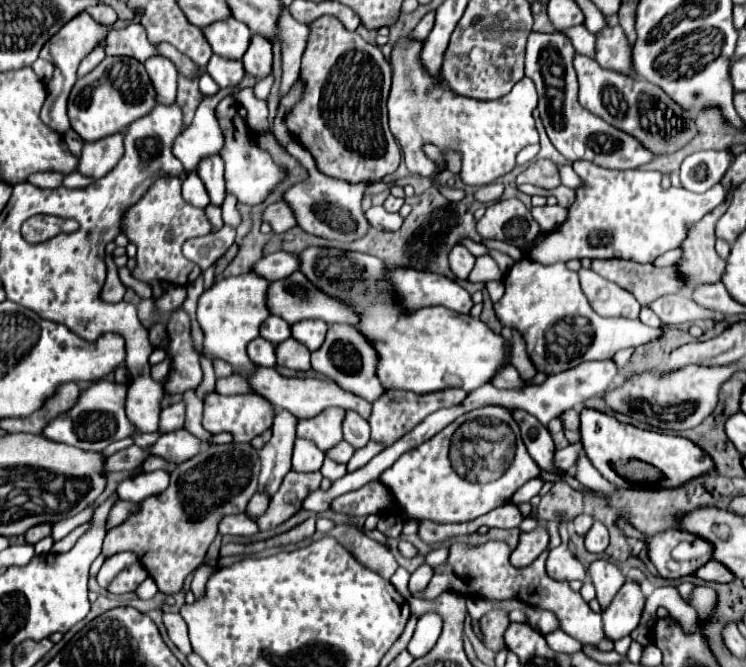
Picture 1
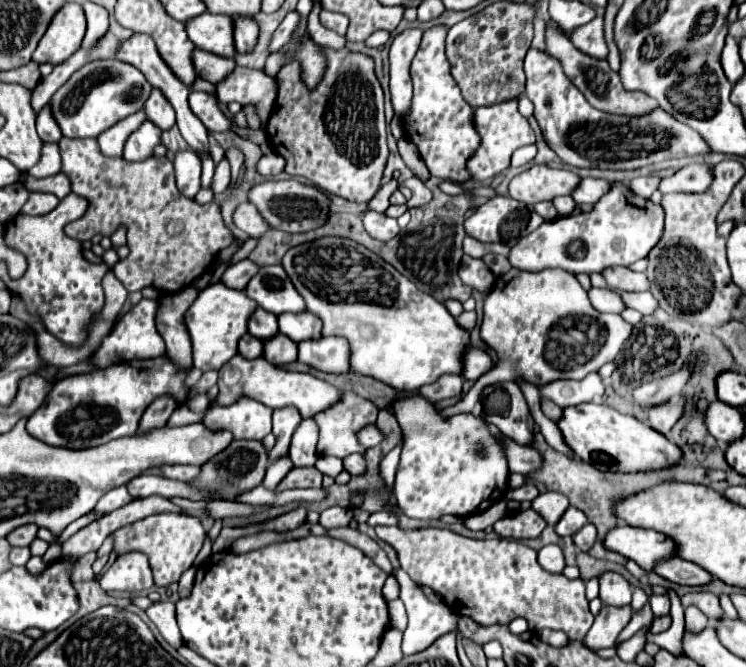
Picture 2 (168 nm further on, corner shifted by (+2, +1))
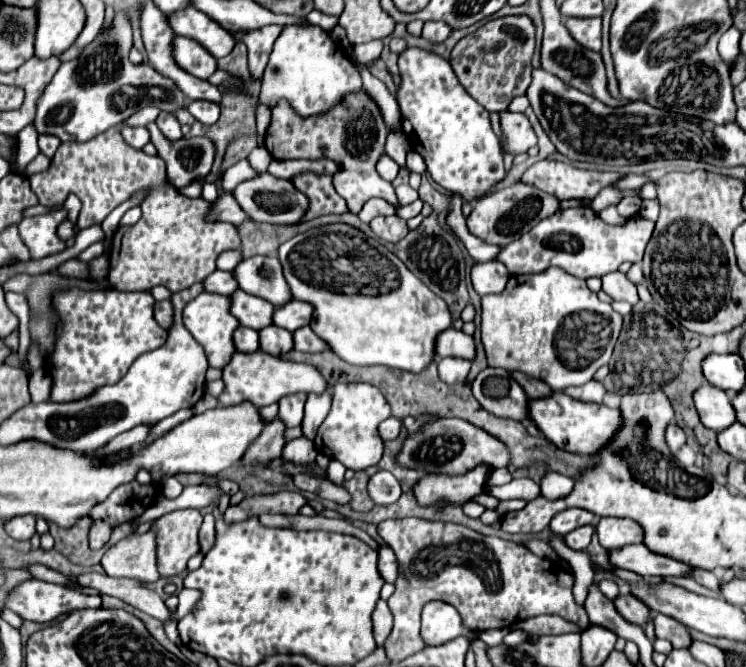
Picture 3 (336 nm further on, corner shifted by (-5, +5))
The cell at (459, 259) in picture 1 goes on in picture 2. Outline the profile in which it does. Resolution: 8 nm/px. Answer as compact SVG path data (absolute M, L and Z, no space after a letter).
M463 255L463 259L461 259L459 279L465 285L469 285L473 289L479 289L483 293L489 293L491 287L493 287L493 283L495 283L495 277L489 271L489 267L481 259L473 259L469 255Z

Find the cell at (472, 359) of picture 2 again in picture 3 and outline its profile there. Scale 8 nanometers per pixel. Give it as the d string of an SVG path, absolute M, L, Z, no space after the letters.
M448 327L436 337L434 353L436 353L436 359L442 359L442 357L464 357L464 359L472 361L474 353L476 353L474 339L470 335L466 335L464 331Z

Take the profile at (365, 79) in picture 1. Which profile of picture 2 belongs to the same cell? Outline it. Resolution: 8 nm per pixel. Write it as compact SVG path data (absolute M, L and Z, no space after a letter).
M321 47L327 67L323 79L315 89L309 89L301 79L301 63L287 63L277 73L277 105L267 121L267 135L271 147L287 159L285 171L289 175L299 175L315 183L317 187L325 189L331 195L339 195L347 201L367 203L381 187L381 177L387 167L389 147L387 147L387 125L383 113L383 89L375 75L375 61L373 57L343 49L329 49Z

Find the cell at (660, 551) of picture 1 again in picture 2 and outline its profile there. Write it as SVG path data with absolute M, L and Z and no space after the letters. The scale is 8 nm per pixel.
M631 525L615 527L613 531L609 531L609 535L605 535L603 543L607 549L617 551L627 559L633 559L645 571L653 571L659 561L671 559L677 553L677 545L671 537L653 529L641 529Z

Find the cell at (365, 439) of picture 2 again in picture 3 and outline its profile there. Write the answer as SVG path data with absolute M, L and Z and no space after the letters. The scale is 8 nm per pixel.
M388 417L384 423L380 423L380 437L384 441L388 439L396 439L402 431L402 421L396 419L396 417Z

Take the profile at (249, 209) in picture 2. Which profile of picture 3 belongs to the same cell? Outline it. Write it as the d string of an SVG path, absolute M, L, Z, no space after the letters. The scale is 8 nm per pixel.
M224 193L224 195L218 195L218 199L214 199L210 203L210 211L208 211L206 219L208 221L226 221L226 223L232 223L232 225L240 225L248 217L244 215L244 211L240 211L240 207L236 207L236 201L232 199L232 195Z

